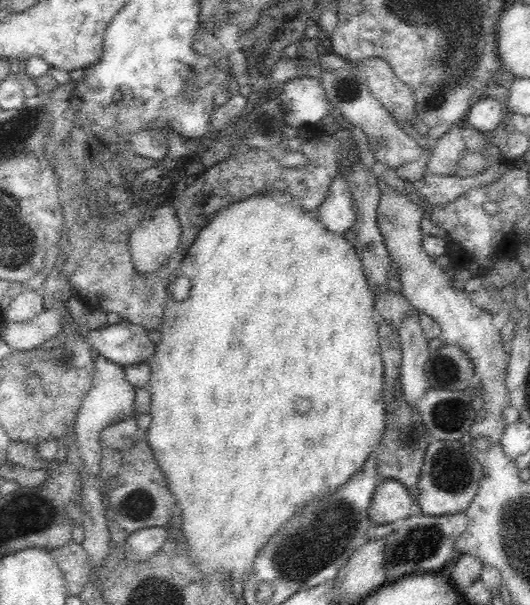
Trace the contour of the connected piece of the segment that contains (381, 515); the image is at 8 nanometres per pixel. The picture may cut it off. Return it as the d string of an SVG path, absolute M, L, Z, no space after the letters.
M385 479L375 489L369 505L369 518L375 524L391 525L410 517L409 511L414 503L410 492L400 481Z

